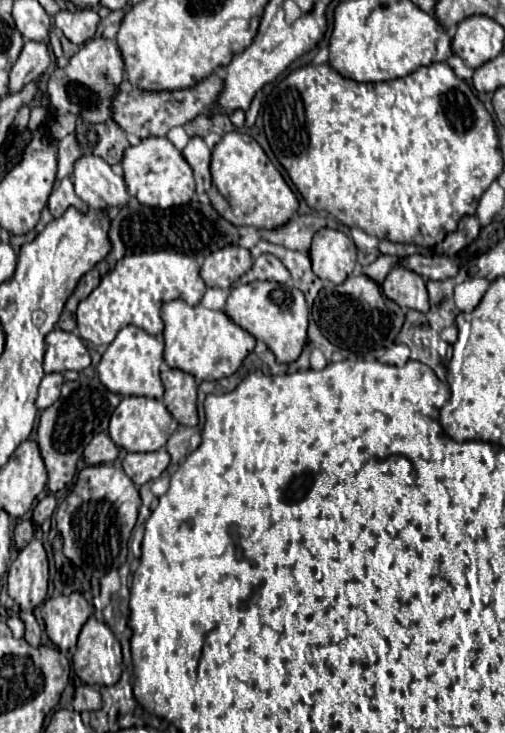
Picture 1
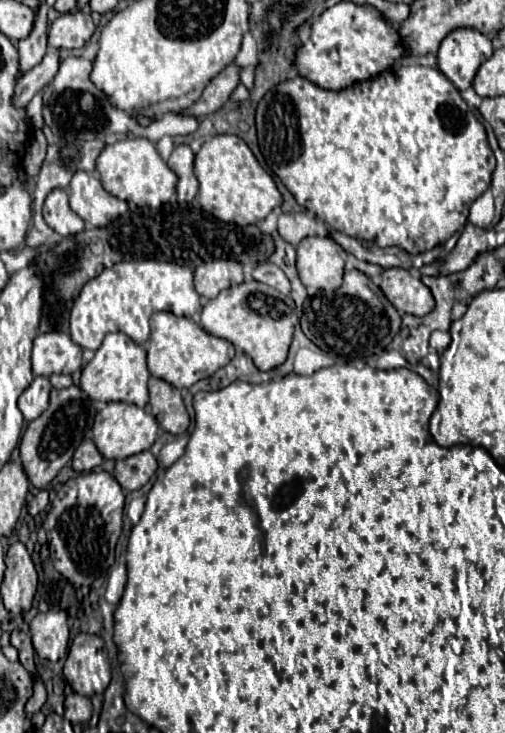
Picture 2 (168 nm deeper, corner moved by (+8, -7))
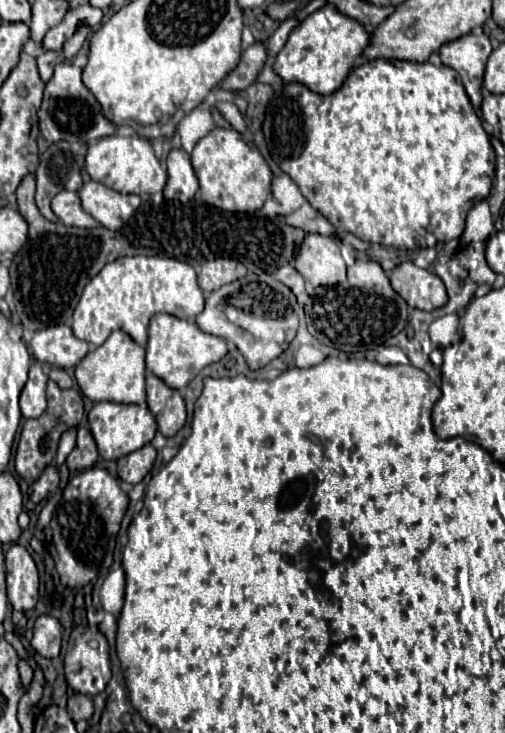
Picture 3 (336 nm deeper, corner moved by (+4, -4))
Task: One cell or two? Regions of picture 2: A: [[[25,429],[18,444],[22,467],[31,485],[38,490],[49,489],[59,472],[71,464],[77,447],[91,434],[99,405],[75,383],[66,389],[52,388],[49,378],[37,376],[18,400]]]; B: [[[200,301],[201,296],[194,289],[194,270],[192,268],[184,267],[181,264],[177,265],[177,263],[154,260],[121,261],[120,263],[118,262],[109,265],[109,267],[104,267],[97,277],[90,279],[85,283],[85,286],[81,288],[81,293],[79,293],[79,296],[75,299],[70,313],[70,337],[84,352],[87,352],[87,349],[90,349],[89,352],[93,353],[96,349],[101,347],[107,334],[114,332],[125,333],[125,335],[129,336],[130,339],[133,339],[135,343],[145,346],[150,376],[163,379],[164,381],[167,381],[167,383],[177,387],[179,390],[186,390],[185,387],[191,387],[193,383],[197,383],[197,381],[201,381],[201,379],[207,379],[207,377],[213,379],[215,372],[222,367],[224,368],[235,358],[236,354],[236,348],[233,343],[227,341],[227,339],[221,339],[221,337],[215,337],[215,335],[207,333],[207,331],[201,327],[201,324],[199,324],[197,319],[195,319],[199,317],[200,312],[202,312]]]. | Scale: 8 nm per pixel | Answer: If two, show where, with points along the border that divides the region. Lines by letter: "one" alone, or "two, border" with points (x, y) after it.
A: two, border (52, 388), (49, 394), (48, 405), (33, 420), (25, 423)
B: two, border (194, 318), (179, 316), (168, 310), (155, 311), (149, 317), (150, 333), (145, 345)

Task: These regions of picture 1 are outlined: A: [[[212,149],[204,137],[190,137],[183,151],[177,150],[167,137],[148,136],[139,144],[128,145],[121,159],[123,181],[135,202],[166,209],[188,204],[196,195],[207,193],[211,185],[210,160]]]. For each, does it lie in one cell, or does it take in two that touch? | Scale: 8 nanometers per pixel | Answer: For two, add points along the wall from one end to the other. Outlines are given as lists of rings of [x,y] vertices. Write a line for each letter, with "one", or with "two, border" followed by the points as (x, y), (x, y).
A: two, border (181, 151), (182, 157), (192, 169), (195, 195)

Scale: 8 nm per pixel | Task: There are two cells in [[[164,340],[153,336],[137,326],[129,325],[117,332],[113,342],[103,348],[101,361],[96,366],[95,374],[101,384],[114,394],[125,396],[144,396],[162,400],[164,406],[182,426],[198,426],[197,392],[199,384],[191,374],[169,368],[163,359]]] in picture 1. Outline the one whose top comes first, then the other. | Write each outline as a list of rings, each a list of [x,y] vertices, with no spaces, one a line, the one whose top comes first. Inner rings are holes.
[[[125,326],[117,332],[113,342],[103,348],[101,361],[96,366],[95,374],[105,388],[121,397],[144,396],[162,400],[164,388],[160,369],[164,364],[163,351],[164,340],[161,336],[153,336],[137,326]]]
[[[166,363],[160,369],[160,378],[163,383],[164,406],[182,426],[198,426],[197,392],[199,384],[191,374],[169,368]]]

